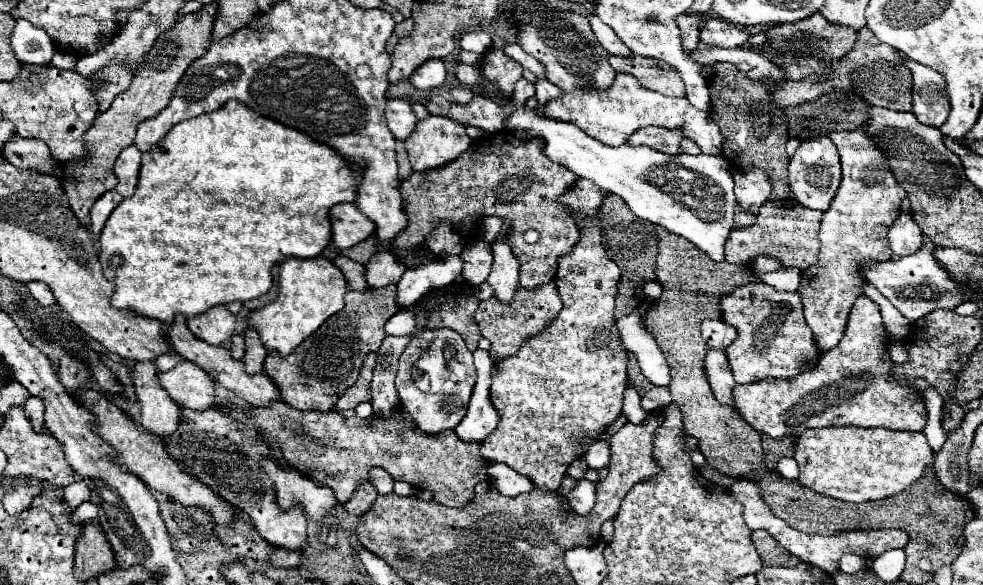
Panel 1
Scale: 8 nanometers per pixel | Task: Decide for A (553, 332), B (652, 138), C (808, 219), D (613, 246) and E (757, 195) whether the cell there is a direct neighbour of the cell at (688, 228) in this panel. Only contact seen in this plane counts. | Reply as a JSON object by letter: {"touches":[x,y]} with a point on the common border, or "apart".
{"A":{"touches":[594,184]},"B":{"touches":[652,148]},"C":{"touches":[725,244]},"D":{"touches":[644,219]},"E":{"touches":[733,186]}}

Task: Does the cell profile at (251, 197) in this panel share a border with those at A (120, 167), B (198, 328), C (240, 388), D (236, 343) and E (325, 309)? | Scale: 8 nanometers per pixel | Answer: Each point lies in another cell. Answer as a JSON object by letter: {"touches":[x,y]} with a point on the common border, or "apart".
{"A":{"touches":[137,178]},"B":{"touches":[206,311]},"C":{"touches":[176,317]},"D":"apart","E":{"touches":[299,257]}}

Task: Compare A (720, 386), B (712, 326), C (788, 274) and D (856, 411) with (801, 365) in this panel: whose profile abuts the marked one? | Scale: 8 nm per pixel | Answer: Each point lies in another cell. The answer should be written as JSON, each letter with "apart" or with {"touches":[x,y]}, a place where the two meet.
{"A":{"touches":[730,367]},"B":{"touches":[733,327]},"C":{"touches":[775,288]},"D":{"touches":[782,380]}}

